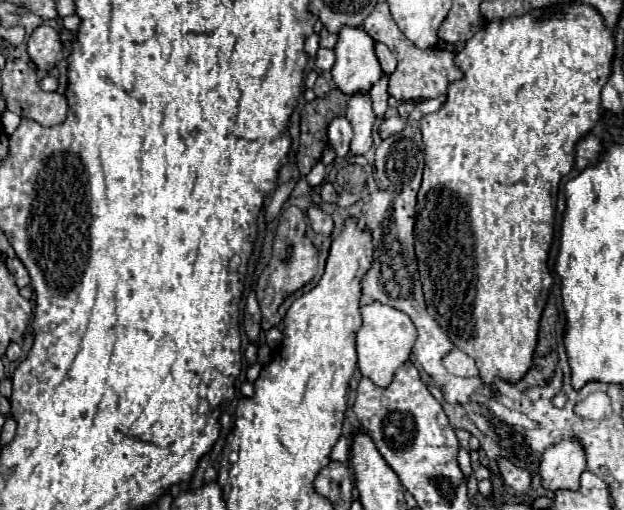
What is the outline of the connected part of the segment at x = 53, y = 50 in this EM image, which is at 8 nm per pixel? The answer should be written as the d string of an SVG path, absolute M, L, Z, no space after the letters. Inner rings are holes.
M37 26L27 42L27 52L39 70L53 70L63 58L63 44L51 26Z

